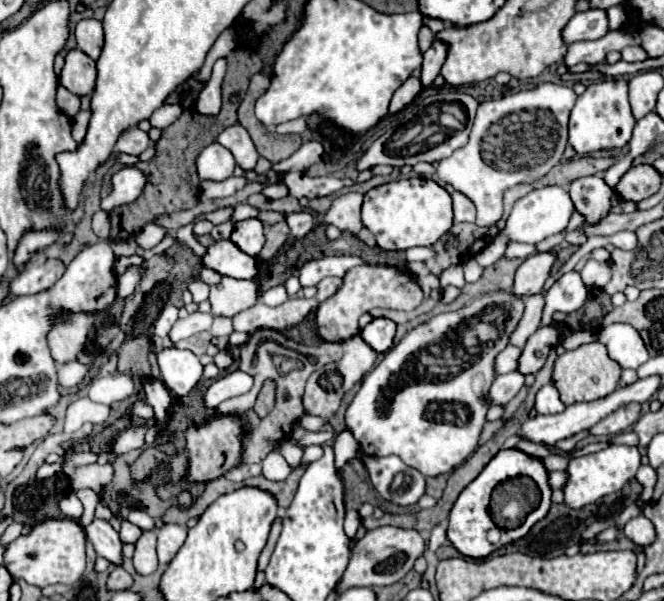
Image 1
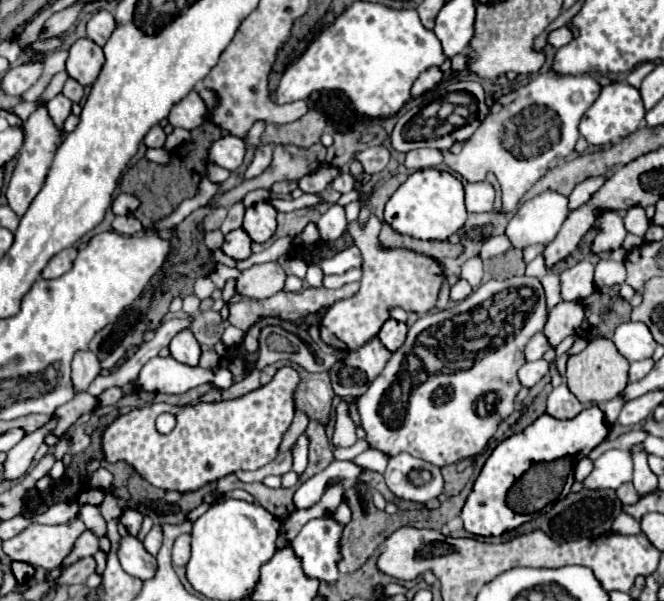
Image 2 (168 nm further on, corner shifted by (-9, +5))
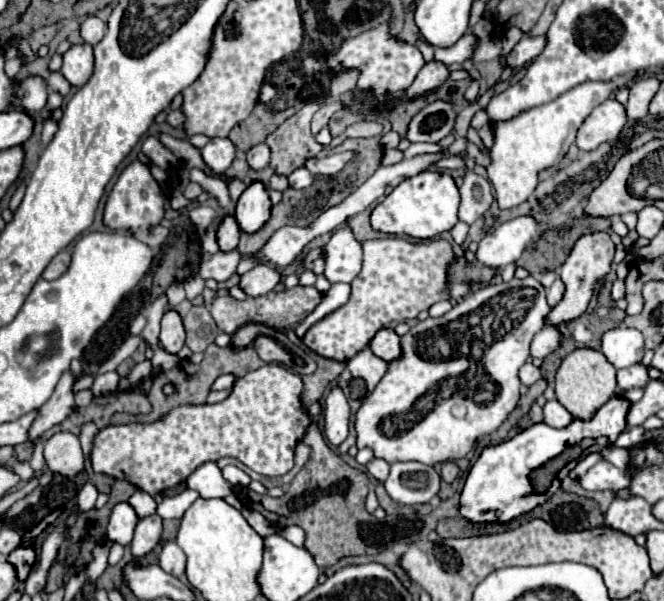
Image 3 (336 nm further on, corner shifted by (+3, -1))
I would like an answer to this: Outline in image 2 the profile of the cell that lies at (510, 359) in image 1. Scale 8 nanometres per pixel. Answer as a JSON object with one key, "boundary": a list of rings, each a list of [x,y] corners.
{"boundary":[[[538,332],[538,334],[534,334],[534,336],[530,338],[530,342],[526,344],[526,348],[524,348],[524,356],[526,356],[528,362],[534,362],[534,360],[544,358],[544,354],[550,352],[550,350],[552,350],[552,348],[548,346],[548,340],[544,338],[544,334]]]}

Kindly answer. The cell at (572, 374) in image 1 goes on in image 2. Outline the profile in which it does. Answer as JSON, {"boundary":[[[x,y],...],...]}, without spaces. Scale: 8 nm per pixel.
{"boundary":[[[594,338],[594,340],[588,342],[588,346],[580,354],[568,358],[566,382],[568,382],[570,392],[584,406],[602,404],[602,402],[608,402],[608,400],[616,398],[620,394],[620,390],[624,390],[624,386],[628,384],[628,362],[618,354],[612,340]]]}

